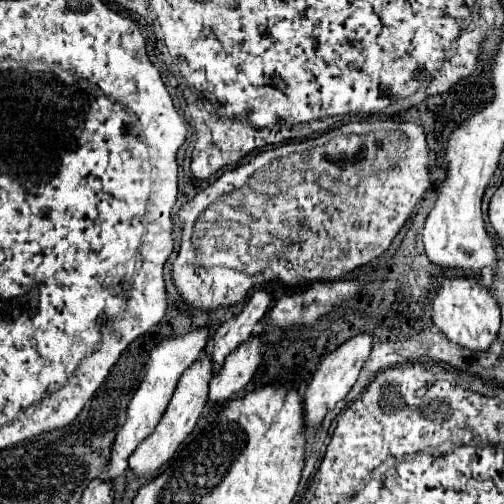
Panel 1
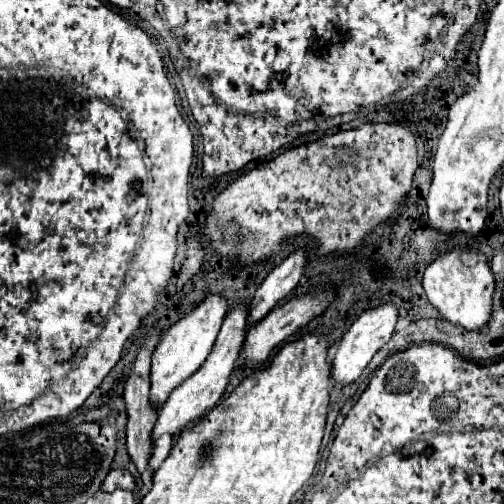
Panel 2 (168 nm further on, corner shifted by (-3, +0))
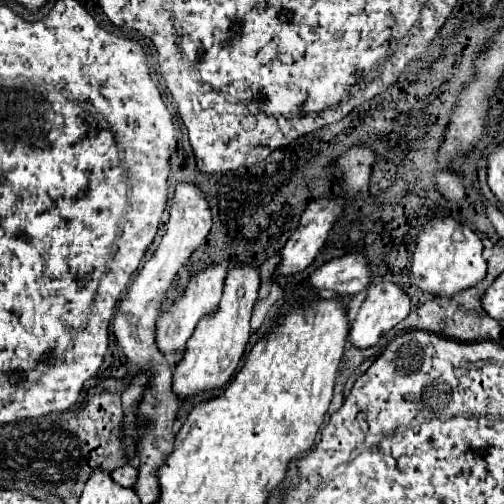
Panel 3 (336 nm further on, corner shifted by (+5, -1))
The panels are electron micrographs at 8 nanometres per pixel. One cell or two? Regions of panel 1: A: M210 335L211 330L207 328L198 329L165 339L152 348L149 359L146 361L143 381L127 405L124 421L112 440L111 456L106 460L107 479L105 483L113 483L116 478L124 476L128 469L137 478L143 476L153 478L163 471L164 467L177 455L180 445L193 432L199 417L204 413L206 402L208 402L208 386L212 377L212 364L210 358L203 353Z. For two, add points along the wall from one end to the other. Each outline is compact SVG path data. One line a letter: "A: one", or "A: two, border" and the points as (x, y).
A: two, border (203, 354), (178, 378), (172, 391), (172, 396), (154, 430), (128, 456), (128, 468)

